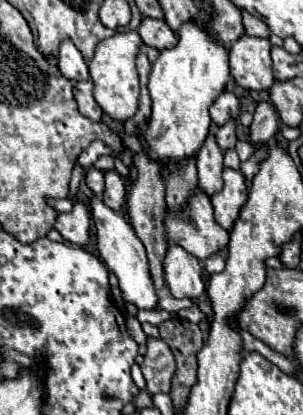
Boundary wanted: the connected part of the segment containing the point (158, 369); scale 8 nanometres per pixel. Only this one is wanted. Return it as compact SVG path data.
M147 337L147 353L141 365L141 371L147 381L147 391L169 393L171 377L175 371L175 359L169 345L161 337Z

